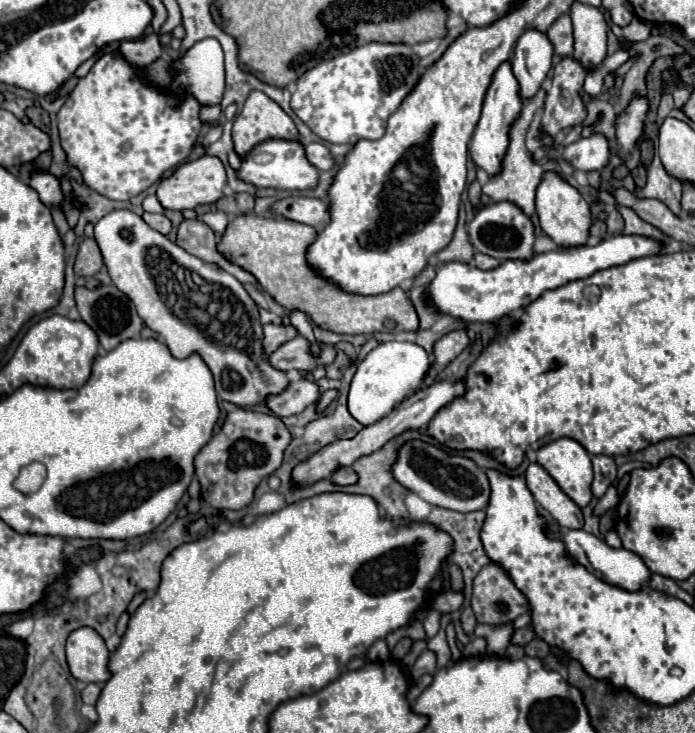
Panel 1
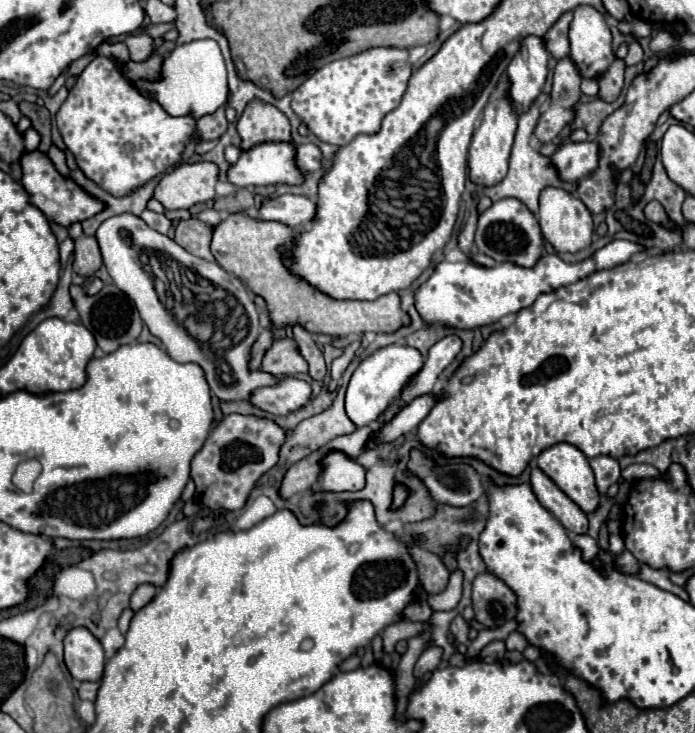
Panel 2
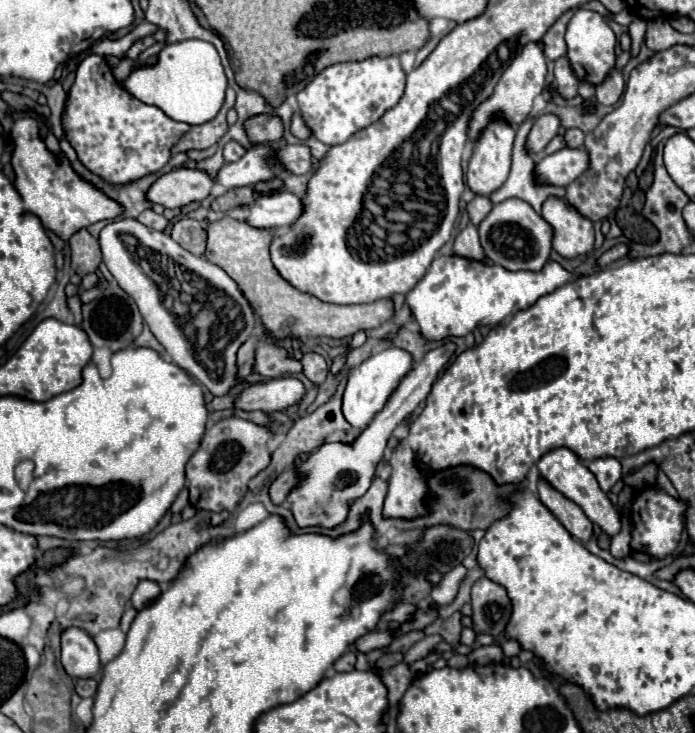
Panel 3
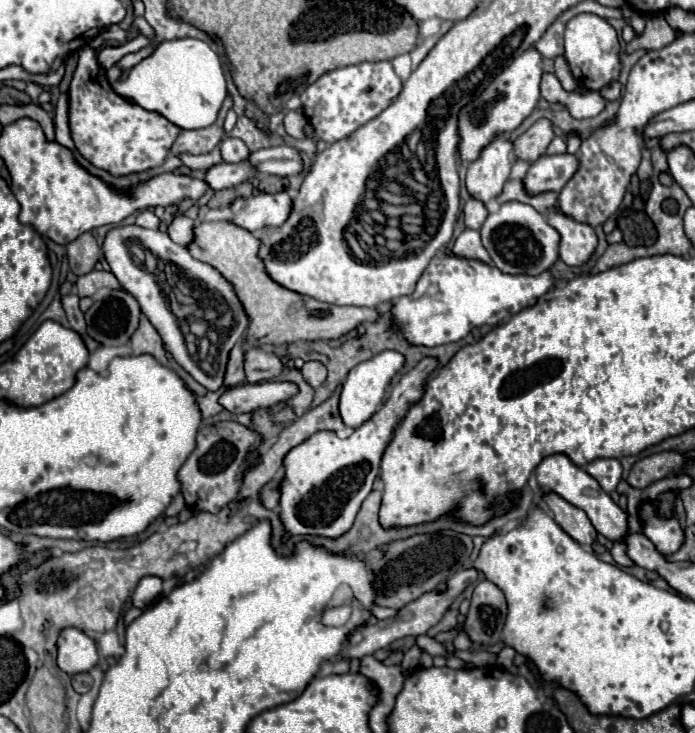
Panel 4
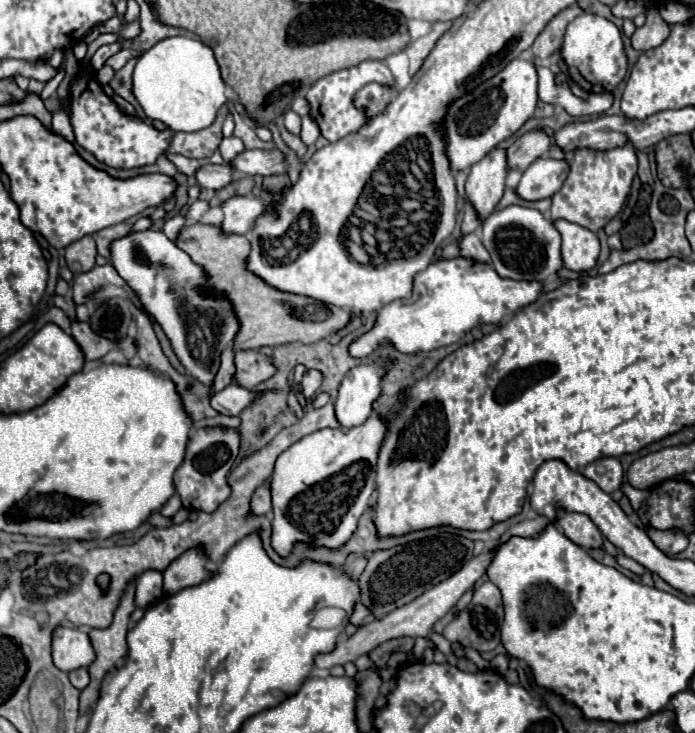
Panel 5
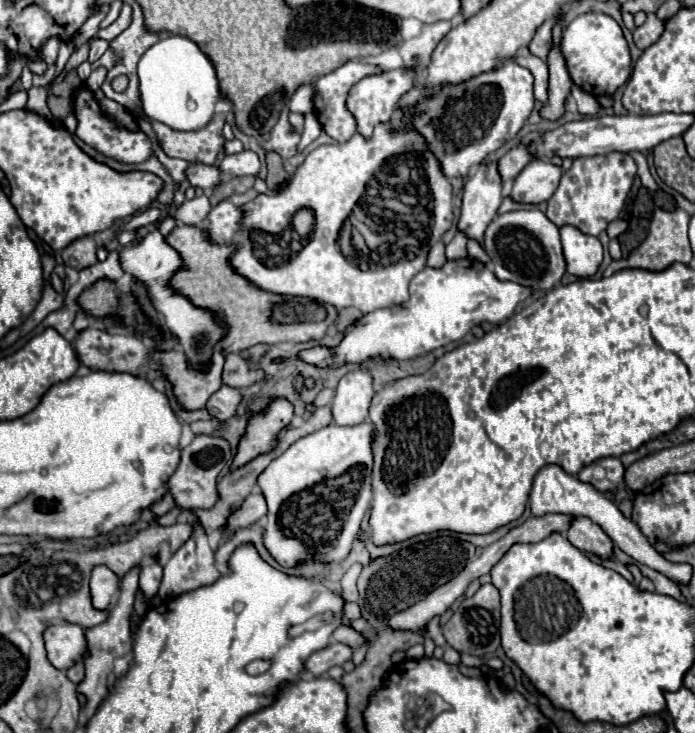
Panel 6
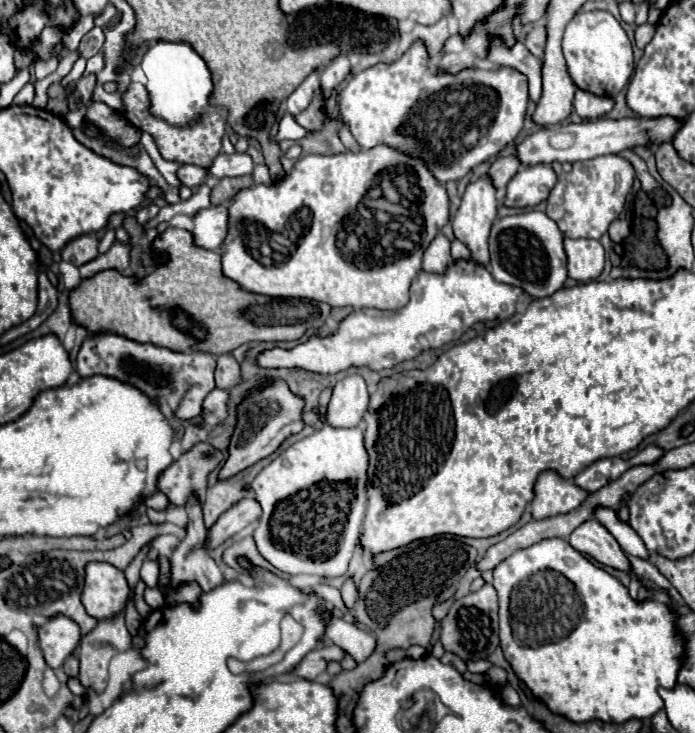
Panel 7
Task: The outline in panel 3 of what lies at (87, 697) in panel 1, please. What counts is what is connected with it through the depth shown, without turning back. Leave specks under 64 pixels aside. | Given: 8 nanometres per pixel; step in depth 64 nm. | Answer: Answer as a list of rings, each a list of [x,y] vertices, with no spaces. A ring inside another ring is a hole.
[[[78,678],[76,680],[76,692],[78,696],[86,698],[86,696],[94,696],[96,694],[96,686],[98,682],[94,678]]]

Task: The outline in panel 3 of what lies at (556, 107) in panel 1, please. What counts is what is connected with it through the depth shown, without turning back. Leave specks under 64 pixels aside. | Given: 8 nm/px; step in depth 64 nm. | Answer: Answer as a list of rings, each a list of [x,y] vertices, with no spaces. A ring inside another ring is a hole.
[[[566,56],[558,58],[554,62],[554,78],[556,78],[556,86],[558,86],[558,94],[562,98],[574,98],[578,94],[578,78],[572,72],[572,66],[568,62]],[[552,114],[540,116],[534,122],[532,130],[528,132],[528,152],[540,154],[546,148],[546,144],[558,134],[558,128],[560,128],[558,118],[554,118]]]

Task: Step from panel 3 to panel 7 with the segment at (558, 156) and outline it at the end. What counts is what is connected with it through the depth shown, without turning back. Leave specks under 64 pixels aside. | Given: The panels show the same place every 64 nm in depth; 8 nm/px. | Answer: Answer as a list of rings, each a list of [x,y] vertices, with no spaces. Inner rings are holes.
[[[538,164],[520,168],[520,172],[516,172],[516,176],[508,182],[502,204],[508,208],[534,208],[548,198],[554,184],[556,174],[550,166]]]

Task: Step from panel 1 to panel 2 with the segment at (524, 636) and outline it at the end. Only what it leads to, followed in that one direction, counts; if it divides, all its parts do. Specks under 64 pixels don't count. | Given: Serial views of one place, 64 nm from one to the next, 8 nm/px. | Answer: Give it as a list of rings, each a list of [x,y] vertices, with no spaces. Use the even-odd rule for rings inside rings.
[[[512,632],[512,634],[506,638],[506,650],[518,650],[518,652],[522,652],[526,646],[528,646],[526,638],[524,638],[522,634],[518,634],[518,632]]]

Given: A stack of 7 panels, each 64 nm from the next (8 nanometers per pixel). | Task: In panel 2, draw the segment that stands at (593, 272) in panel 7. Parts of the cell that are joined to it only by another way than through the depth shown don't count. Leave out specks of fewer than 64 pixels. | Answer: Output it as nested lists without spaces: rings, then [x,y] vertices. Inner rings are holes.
[[[558,188],[542,190],[538,220],[542,226],[544,238],[554,246],[554,250],[558,254],[564,254],[564,252],[574,254],[574,252],[580,252],[592,244],[592,232],[594,232],[592,214],[588,212],[588,208],[578,198],[570,196],[564,190],[558,190]]]

